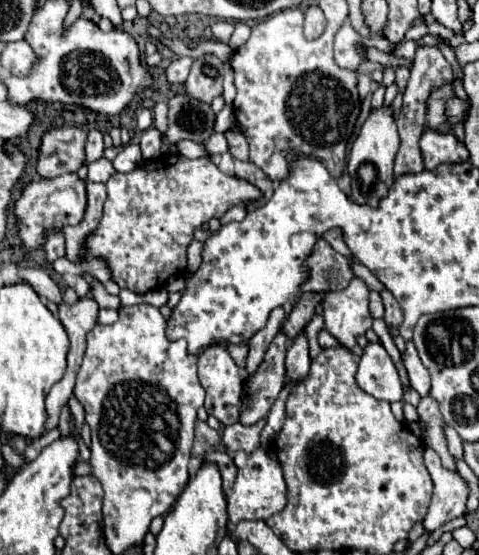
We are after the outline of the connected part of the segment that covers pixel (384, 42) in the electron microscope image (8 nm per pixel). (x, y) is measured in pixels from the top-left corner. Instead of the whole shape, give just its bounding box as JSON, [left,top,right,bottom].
[335,22,397,70]

